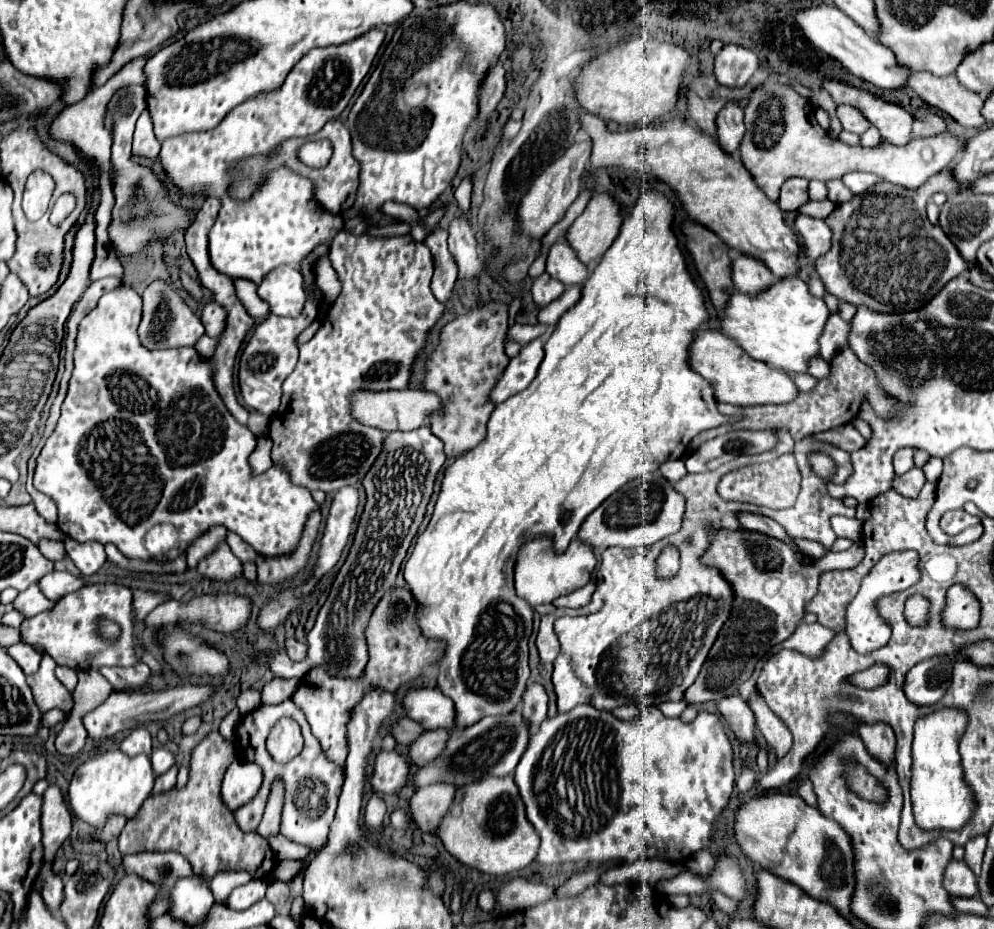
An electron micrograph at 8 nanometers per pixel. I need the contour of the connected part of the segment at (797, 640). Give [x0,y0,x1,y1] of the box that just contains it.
[771,623,834,657]

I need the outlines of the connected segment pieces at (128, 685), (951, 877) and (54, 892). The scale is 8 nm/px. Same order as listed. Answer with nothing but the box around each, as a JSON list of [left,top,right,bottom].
[[100,661,150,691],[944,861,978,897],[38,863,64,911]]

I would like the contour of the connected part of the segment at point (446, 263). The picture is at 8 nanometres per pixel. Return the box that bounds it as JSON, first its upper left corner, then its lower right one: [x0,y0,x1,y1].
[428,229,458,303]

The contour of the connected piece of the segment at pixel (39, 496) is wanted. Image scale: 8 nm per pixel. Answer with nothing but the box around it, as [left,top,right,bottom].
[26,465,56,523]

